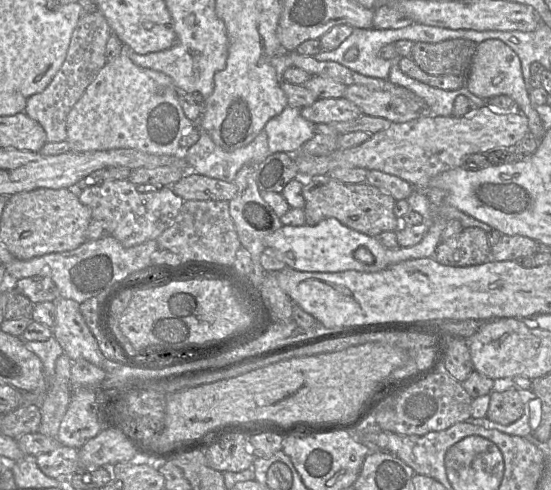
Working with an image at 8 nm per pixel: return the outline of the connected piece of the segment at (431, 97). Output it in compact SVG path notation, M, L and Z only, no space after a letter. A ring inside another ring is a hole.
M395 63L389 73L388 80L404 87L422 98L426 105L426 112L437 116L451 116L455 99L462 95L474 102L478 108L486 107L486 100L472 94L465 86L458 90L447 91L431 87L405 75Z

